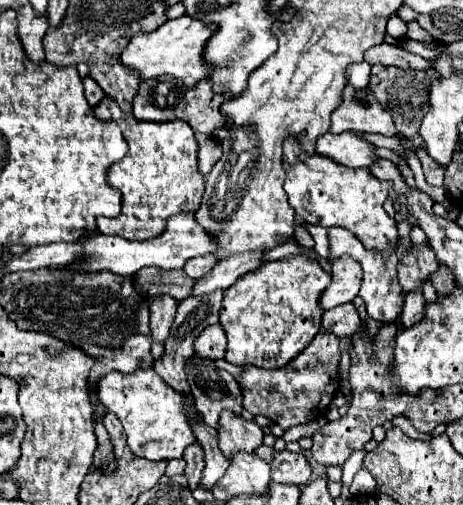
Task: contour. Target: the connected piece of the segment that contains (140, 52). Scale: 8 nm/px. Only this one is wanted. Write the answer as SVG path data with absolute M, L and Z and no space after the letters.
M181 16L177 20L167 20L153 32L137 32L121 52L121 62L139 72L141 80L151 80L163 74L169 74L181 80L185 86L193 86L209 74L207 66L201 66L201 50L205 42L213 34L213 26L205 22L197 22L189 16Z

